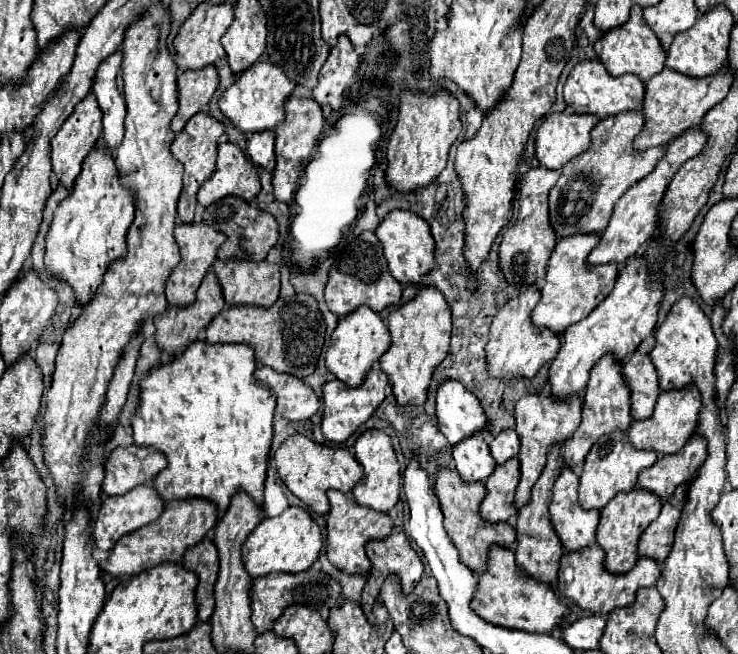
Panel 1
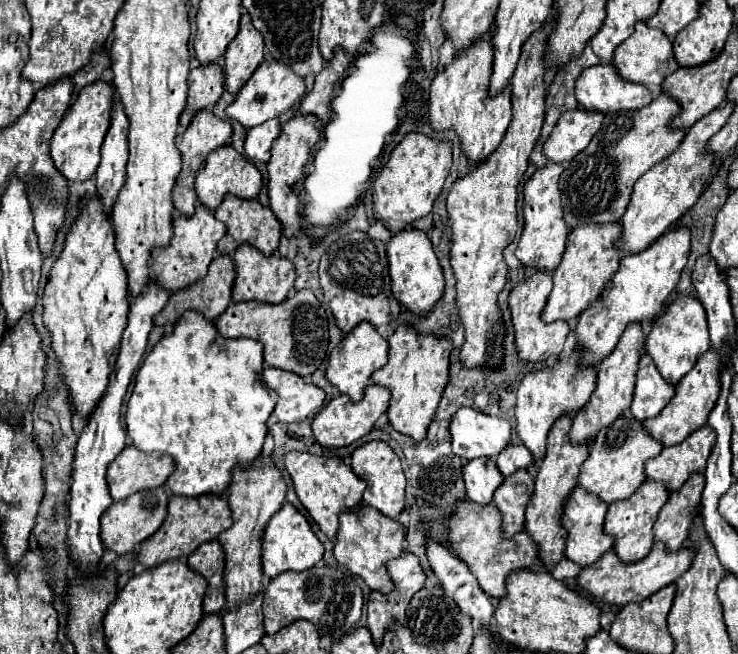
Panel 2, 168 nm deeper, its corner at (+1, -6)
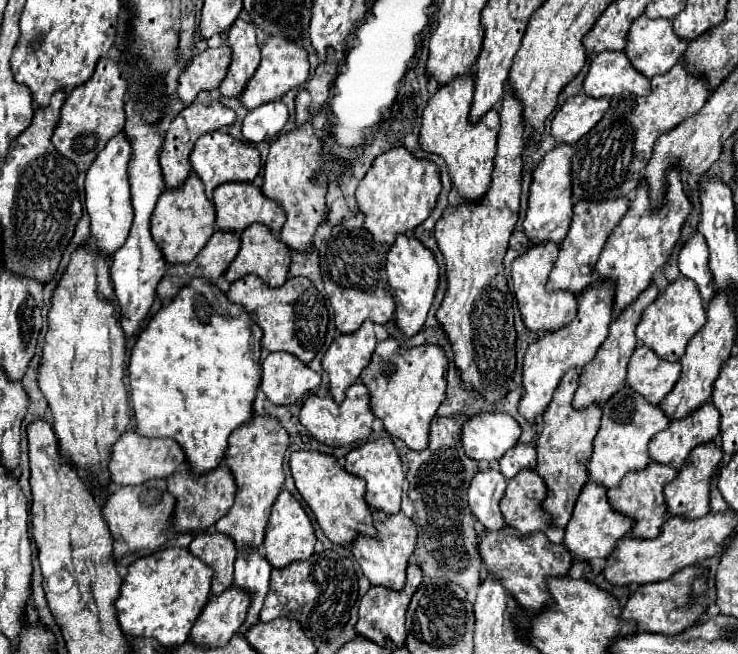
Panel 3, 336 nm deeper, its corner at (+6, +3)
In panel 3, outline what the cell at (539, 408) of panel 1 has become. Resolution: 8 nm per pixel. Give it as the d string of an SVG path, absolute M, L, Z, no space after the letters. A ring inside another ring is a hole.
M597 280L595 284L587 286L581 294L579 312L575 320L555 332L545 332L541 338L537 338L533 344L529 344L525 352L523 362L523 398L519 402L519 412L527 420L535 420L537 414L541 414L547 404L551 402L551 396L563 378L563 374L569 368L583 368L591 358L597 354L599 346L607 338L609 322L613 320L613 298L615 298L615 286L611 280Z

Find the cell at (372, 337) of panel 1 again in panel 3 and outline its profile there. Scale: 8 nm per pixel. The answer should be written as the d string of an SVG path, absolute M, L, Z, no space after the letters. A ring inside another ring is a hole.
M365 322L353 334L339 334L323 356L323 370L331 380L331 398L343 402L345 390L353 386L361 370L369 364L371 354L377 346L373 322Z

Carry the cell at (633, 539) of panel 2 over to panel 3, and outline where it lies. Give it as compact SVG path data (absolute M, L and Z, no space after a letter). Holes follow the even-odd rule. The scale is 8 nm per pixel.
M651 462L643 470L627 472L617 488L607 488L609 504L617 512L621 512L625 516L631 516L635 520L635 526L633 526L633 536L635 538L655 538L655 536L659 536L659 532L661 532L661 528L667 520L667 504L665 504L665 496L663 496L663 486L669 484L675 476L677 476L677 470L673 466Z

